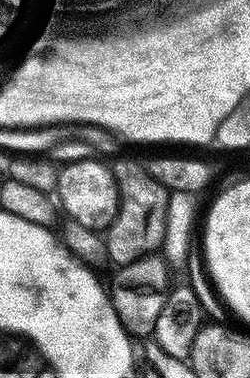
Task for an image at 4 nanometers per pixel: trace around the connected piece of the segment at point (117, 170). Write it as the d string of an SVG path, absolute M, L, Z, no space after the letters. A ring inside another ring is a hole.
M119 159L116 163L112 162L110 164L110 169L119 190L119 208L117 209L117 217L111 222L111 226L105 232L107 243L106 258L108 260L112 259L115 265L122 265L137 261L143 255L158 252L163 247L163 241L166 238L166 215L169 209L170 197L167 188L162 187L147 172L147 168L142 162L138 163L135 159Z

